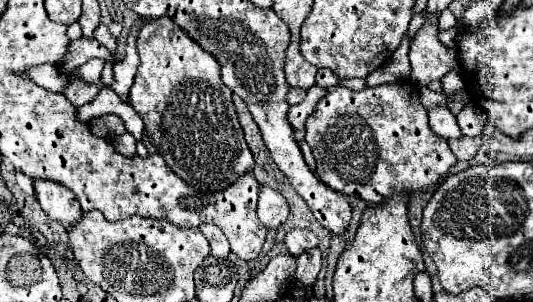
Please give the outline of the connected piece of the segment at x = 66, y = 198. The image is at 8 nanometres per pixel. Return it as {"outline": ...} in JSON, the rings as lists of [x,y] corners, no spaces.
{"outline":[[[35,180],[35,192],[41,208],[51,220],[61,222],[65,228],[75,226],[83,218],[83,210],[69,188],[51,180]]]}

